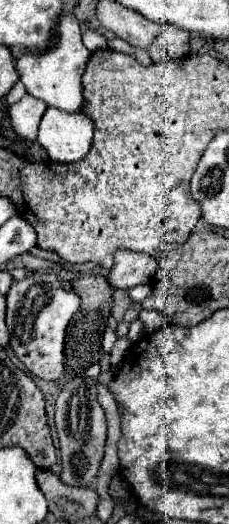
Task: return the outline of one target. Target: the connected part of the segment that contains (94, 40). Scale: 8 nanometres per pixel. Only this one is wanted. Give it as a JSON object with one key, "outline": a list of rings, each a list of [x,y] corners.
{"outline":[[[86,32],[82,38],[84,38],[84,46],[86,46],[90,52],[96,52],[96,50],[100,50],[102,46],[106,46],[106,40],[104,40],[98,32]]]}

